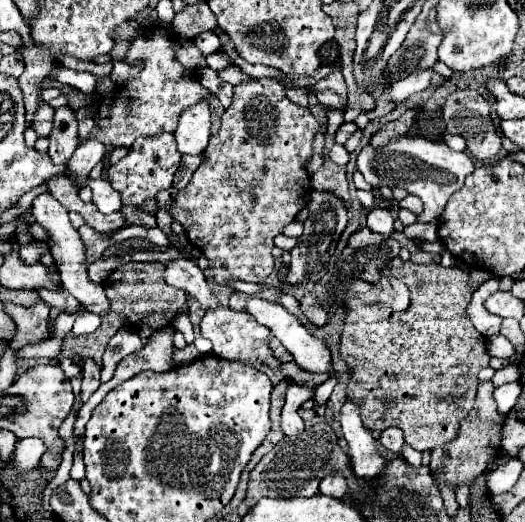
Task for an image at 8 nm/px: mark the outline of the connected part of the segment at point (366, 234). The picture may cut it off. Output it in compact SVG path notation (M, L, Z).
M364 227L364 229L356 231L356 233L350 237L348 245L354 247L354 249L360 249L360 247L370 247L370 245L380 245L382 241L386 241L384 235L376 235L376 233L368 231L368 227Z

